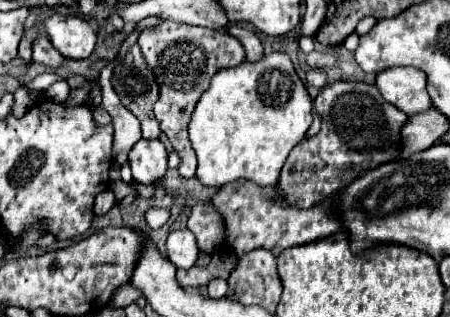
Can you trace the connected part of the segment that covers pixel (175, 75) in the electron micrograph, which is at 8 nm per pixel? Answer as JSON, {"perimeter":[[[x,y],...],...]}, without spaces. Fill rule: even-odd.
{"perimeter":[[[161,20],[155,28],[143,30],[139,36],[139,46],[161,86],[161,98],[153,106],[159,128],[171,140],[175,152],[181,158],[179,174],[183,178],[193,178],[197,170],[197,158],[187,136],[187,124],[191,120],[193,108],[219,70],[233,68],[245,60],[245,50],[237,38],[223,30],[189,26],[175,20]]]}

